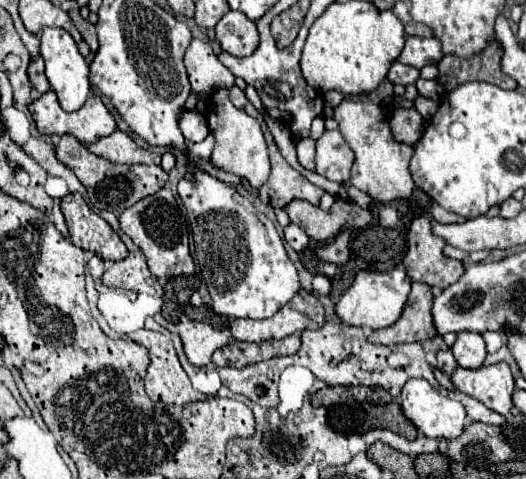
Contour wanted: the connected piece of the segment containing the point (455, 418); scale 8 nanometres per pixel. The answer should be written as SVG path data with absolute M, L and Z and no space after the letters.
M411 379L401 391L401 409L409 421L415 423L415 427L425 433L427 437L435 439L453 439L459 437L465 431L465 419L467 409L461 401L451 399L449 395L435 391L427 379Z

